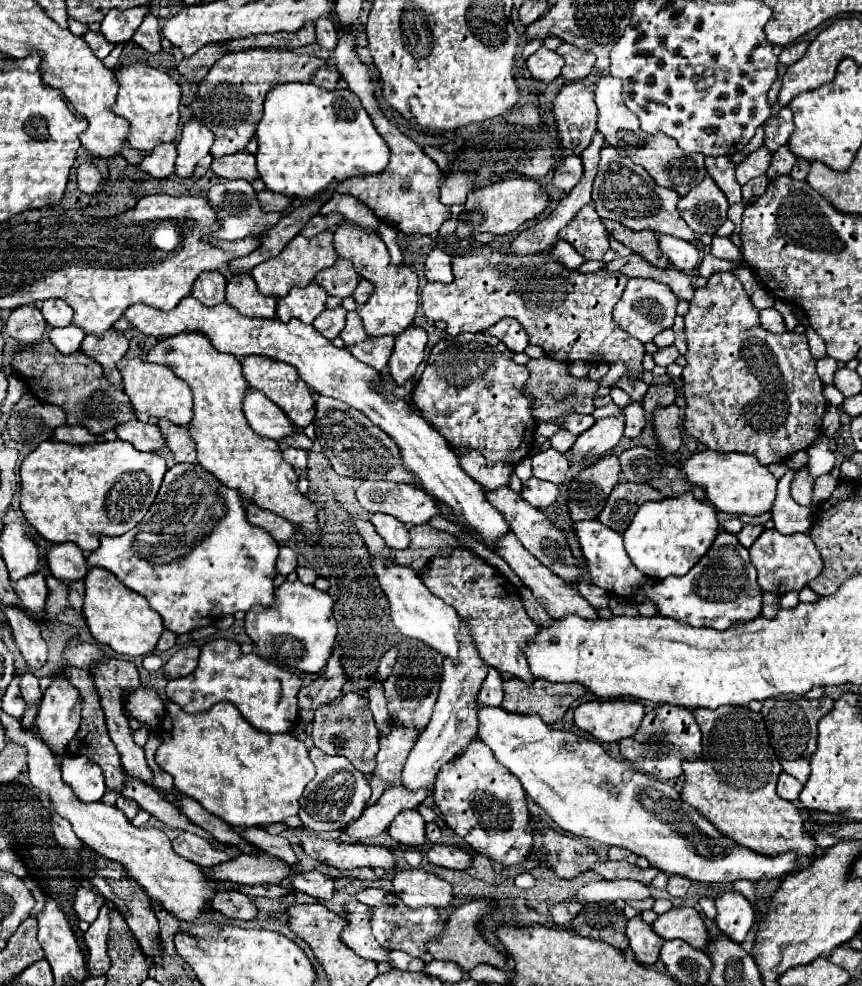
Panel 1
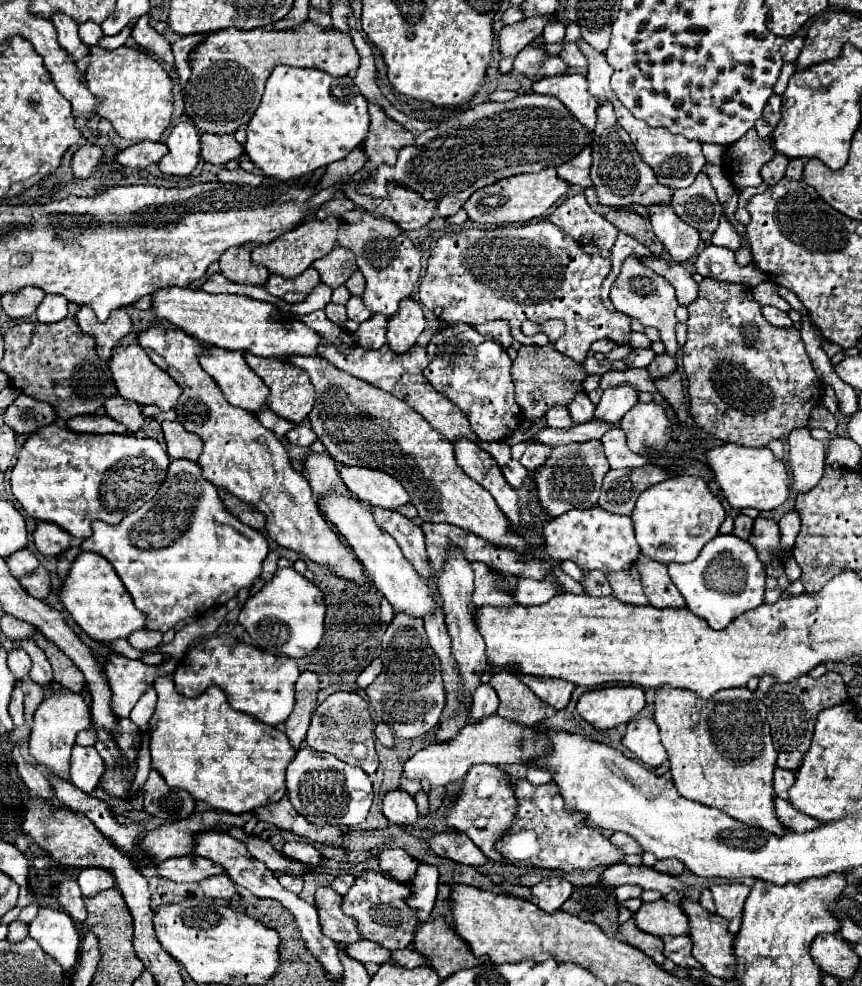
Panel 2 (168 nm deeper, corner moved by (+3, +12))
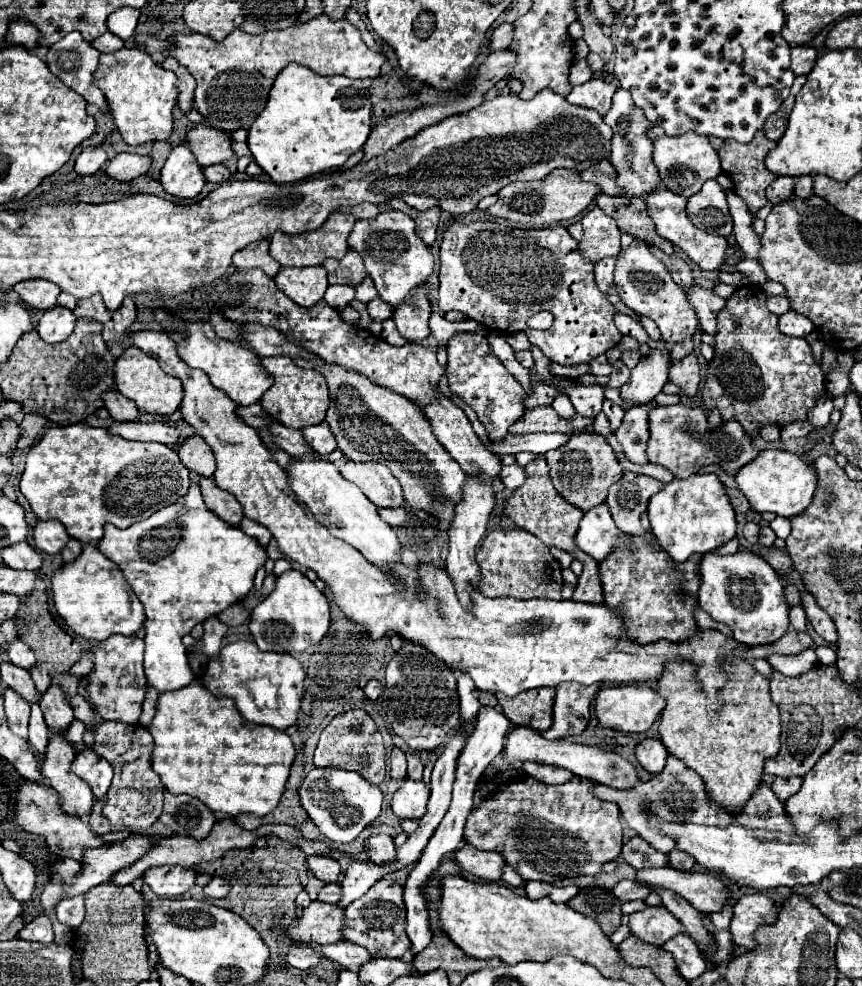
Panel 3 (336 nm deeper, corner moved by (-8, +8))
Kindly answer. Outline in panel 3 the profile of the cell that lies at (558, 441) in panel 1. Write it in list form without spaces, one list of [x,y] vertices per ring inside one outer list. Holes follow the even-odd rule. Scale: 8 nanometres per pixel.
[[[566,395],[558,397],[558,399],[552,403],[552,409],[554,409],[562,419],[572,419],[572,417],[576,415],[576,411],[574,411],[574,407],[572,407],[572,403],[570,403],[570,399],[568,399]]]

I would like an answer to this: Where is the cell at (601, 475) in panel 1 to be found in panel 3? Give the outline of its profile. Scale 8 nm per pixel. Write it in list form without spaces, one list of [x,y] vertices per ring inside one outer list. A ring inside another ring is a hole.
[[[592,433],[572,435],[568,445],[548,451],[544,457],[548,461],[550,477],[552,477],[556,491],[570,505],[574,505],[582,511],[590,511],[592,507],[604,503],[610,485],[614,485],[622,477],[622,467],[614,455],[614,449],[600,435],[592,435]]]

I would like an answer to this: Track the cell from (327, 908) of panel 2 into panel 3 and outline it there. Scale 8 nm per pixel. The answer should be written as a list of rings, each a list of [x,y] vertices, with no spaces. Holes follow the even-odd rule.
[[[312,901],[290,925],[290,937],[298,943],[330,945],[344,939],[344,909],[336,903]]]

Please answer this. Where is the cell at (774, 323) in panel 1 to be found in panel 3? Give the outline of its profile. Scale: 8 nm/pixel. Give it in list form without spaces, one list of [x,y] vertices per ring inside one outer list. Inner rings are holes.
[[[788,311],[788,313],[780,315],[778,319],[780,319],[780,323],[778,323],[780,331],[790,337],[806,337],[814,329],[814,323],[796,311]]]

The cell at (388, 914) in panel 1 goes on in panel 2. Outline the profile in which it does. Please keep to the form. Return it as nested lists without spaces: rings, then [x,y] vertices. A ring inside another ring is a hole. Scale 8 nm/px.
[[[369,869],[363,871],[355,879],[355,885],[343,895],[341,909],[347,917],[355,919],[363,939],[373,941],[389,951],[405,949],[413,941],[417,929],[417,917],[405,903],[405,897],[409,895],[411,895],[409,885],[403,885],[399,881],[393,881],[391,877],[385,877],[383,873],[375,873]]]

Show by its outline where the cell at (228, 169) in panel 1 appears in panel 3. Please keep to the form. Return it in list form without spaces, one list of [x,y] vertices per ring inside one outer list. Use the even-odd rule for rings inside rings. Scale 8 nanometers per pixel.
[[[196,125],[188,131],[186,141],[192,145],[192,153],[196,153],[196,159],[202,167],[224,163],[234,155],[232,151],[232,137],[224,131]]]

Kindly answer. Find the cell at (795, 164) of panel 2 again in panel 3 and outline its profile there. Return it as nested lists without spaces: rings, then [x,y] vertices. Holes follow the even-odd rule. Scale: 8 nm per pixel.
[[[800,175],[800,177],[796,177],[794,193],[796,193],[798,197],[810,197],[810,193],[812,193],[812,177],[810,177],[810,175]]]

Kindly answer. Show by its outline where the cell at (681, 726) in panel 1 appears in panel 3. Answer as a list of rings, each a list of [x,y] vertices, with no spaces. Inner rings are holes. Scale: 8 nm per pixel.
[[[646,737],[646,739],[642,739],[642,741],[636,745],[634,753],[636,753],[638,763],[640,763],[646,771],[650,771],[650,773],[660,773],[660,771],[664,769],[664,765],[666,765],[666,759],[668,759],[668,749],[666,749],[664,743],[662,743],[660,739],[656,739],[656,737]]]

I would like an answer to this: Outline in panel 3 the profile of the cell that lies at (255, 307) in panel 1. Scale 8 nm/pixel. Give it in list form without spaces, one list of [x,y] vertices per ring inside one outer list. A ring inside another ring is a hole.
[[[256,241],[248,249],[242,249],[242,253],[234,255],[234,267],[236,269],[262,269],[270,279],[280,271],[280,263],[274,261],[268,253],[268,241]]]

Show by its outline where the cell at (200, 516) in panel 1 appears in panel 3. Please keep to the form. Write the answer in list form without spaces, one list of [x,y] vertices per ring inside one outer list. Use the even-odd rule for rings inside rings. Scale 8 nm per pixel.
[[[190,481],[190,489],[184,497],[180,497],[180,501],[156,511],[152,517],[138,521],[128,529],[104,525],[104,537],[98,543],[98,549],[122,569],[128,585],[144,605],[144,613],[146,613],[144,673],[148,685],[160,693],[186,687],[194,681],[194,671],[188,665],[182,637],[190,633],[196,623],[202,623],[204,619],[218,615],[226,607],[242,601],[254,585],[256,571],[268,559],[266,547],[262,547],[254,537],[246,535],[240,527],[228,525],[214,511],[206,507],[198,481]]]

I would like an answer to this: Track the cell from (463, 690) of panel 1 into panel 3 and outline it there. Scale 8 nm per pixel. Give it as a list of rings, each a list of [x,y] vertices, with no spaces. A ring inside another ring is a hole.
[[[468,475],[468,481],[464,483],[464,499],[456,505],[456,517],[450,523],[450,551],[446,557],[446,571],[454,583],[456,595],[464,609],[472,607],[472,593],[478,589],[480,583],[480,565],[476,563],[476,547],[482,541],[486,533],[488,515],[494,507],[494,489],[488,483],[480,483],[474,475]]]

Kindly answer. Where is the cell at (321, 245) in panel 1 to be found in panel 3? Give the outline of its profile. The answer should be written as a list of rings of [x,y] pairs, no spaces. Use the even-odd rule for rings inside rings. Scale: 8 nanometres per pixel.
[[[334,211],[326,219],[326,223],[320,229],[316,229],[316,231],[310,231],[310,233],[304,233],[304,235],[296,235],[296,237],[290,237],[290,235],[284,235],[284,233],[276,233],[270,239],[270,255],[282,267],[312,267],[312,265],[322,265],[322,261],[328,259],[328,257],[344,257],[346,251],[348,251],[346,239],[348,239],[354,223],[356,223],[356,219],[350,213]]]

